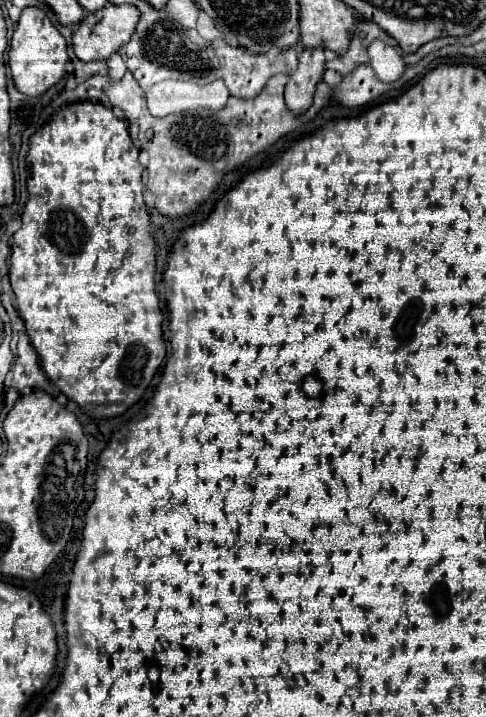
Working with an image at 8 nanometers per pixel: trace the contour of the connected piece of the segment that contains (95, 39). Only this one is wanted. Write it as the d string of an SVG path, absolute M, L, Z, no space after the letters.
M110 2L104 8L86 14L84 20L80 20L78 28L72 32L72 46L74 46L76 58L82 60L82 62L108 60L110 54L118 52L118 48L124 46L130 40L130 36L136 30L138 18L140 18L140 12L134 6L128 6L128 4L116 6L116 4L110 4Z

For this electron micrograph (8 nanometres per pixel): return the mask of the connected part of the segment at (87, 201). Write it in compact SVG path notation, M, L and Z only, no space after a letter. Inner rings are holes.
M80 102L68 104L60 108L52 120L38 130L30 138L30 150L26 156L26 164L30 170L28 178L28 202L22 214L22 228L14 234L12 244L12 266L10 266L10 284L16 294L16 302L20 308L20 318L24 320L26 334L30 336L32 346L40 356L40 366L54 382L62 394L74 400L88 416L92 418L112 418L124 414L130 406L134 406L150 386L154 374L160 370L166 358L166 346L162 338L162 310L158 304L156 288L154 288L154 270L156 270L156 242L150 234L150 214L144 204L144 180L142 180L142 164L138 162L138 150L132 144L128 134L128 124L112 114L112 110L104 104Z

